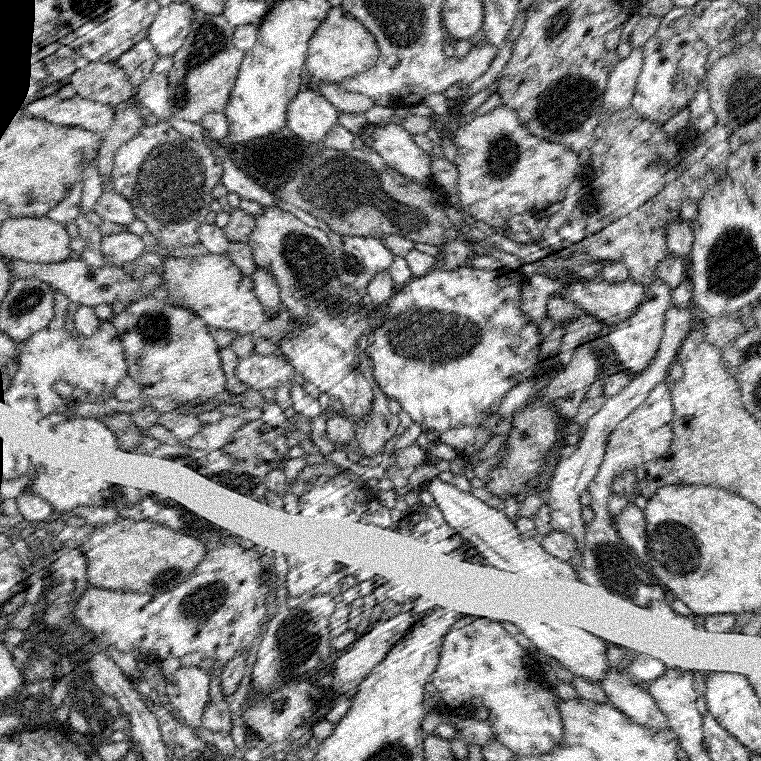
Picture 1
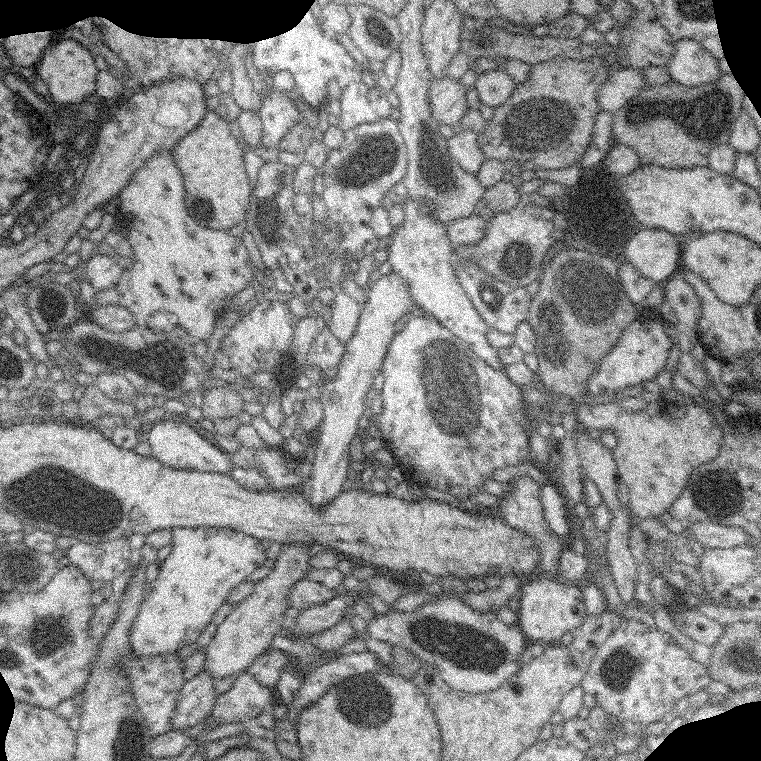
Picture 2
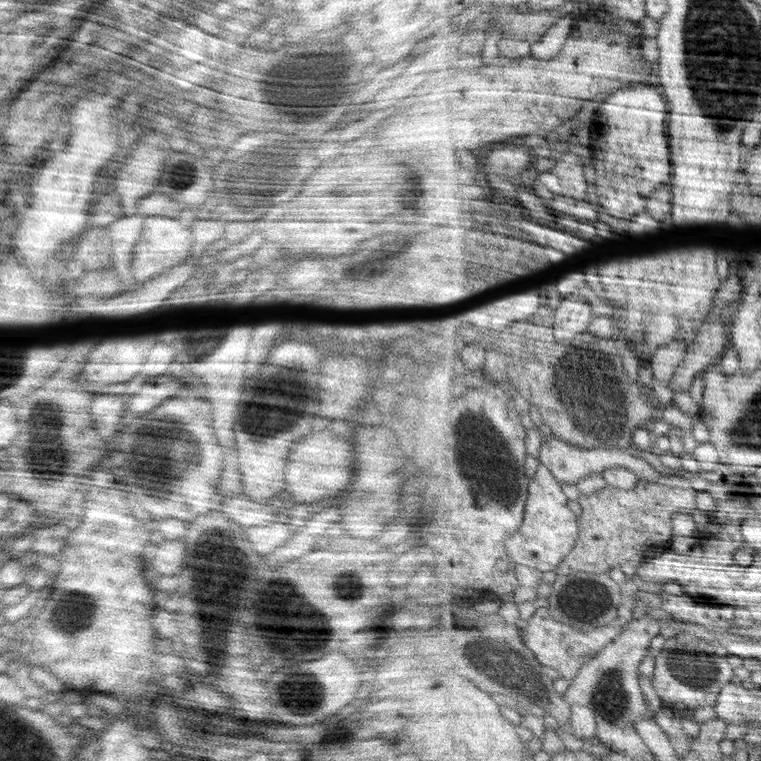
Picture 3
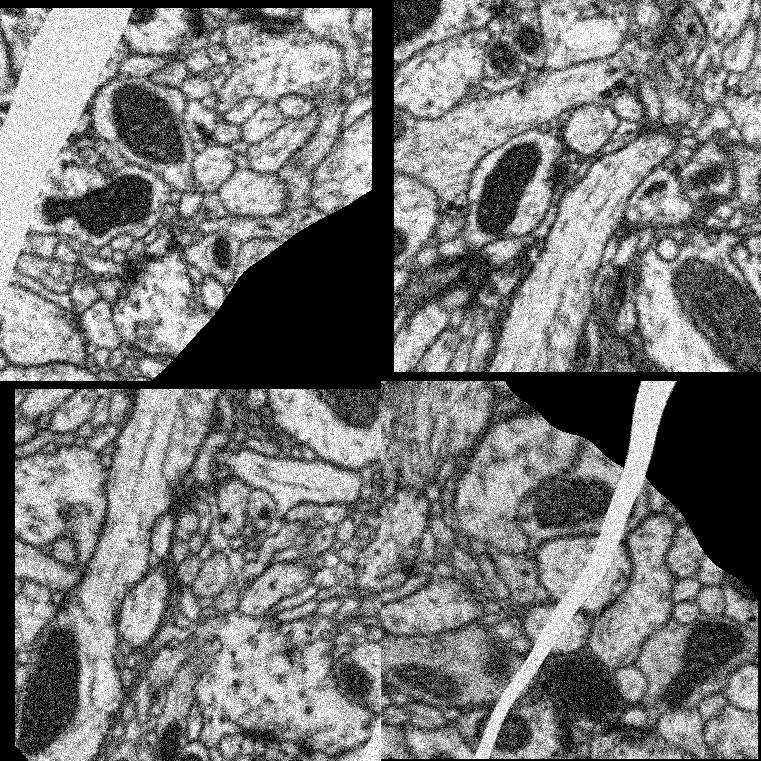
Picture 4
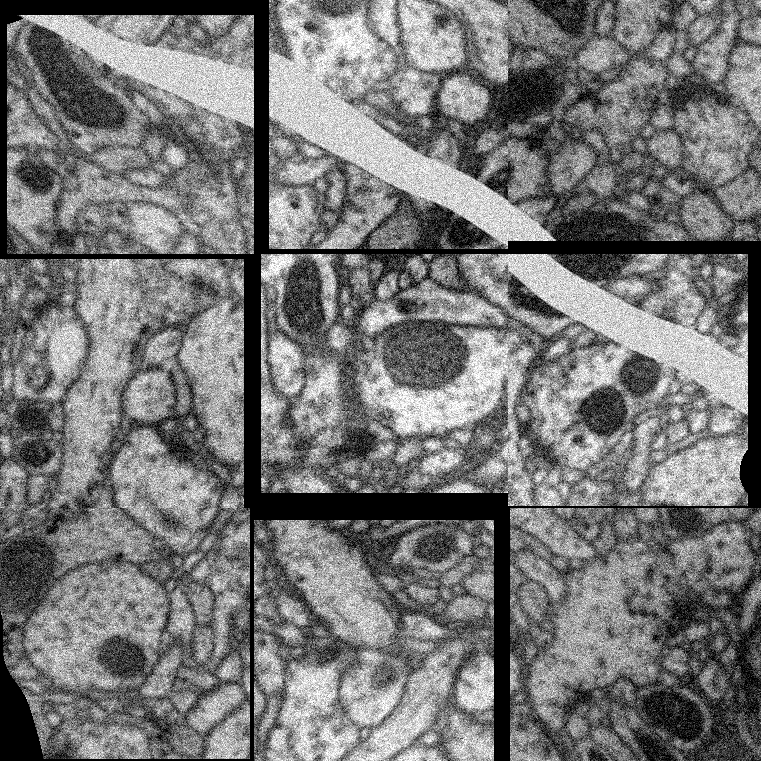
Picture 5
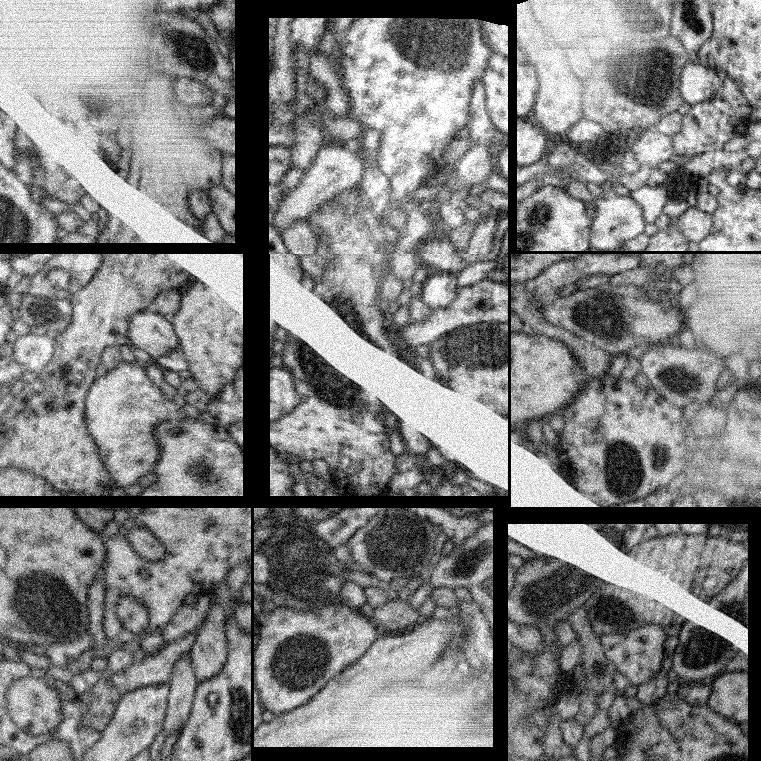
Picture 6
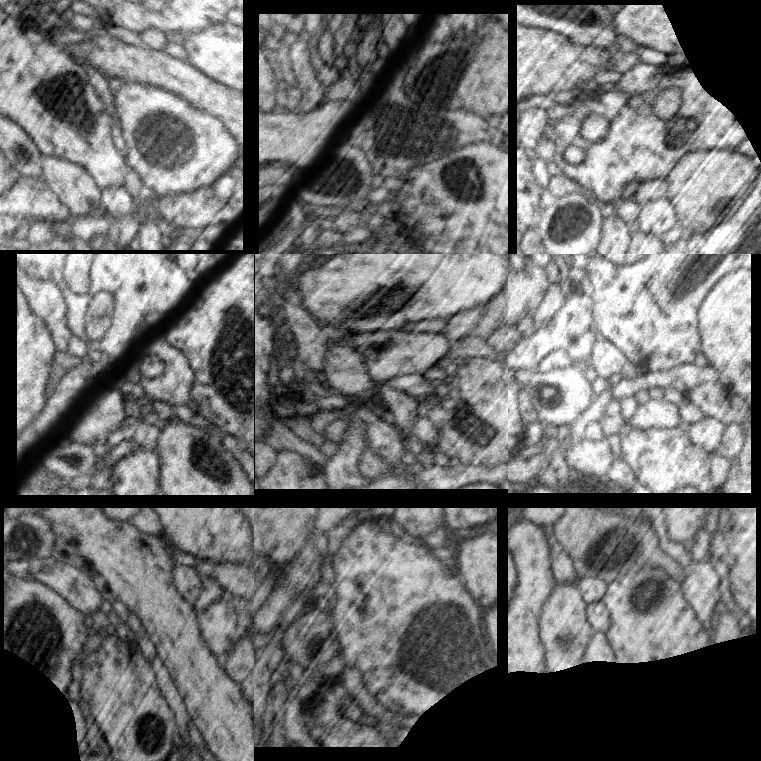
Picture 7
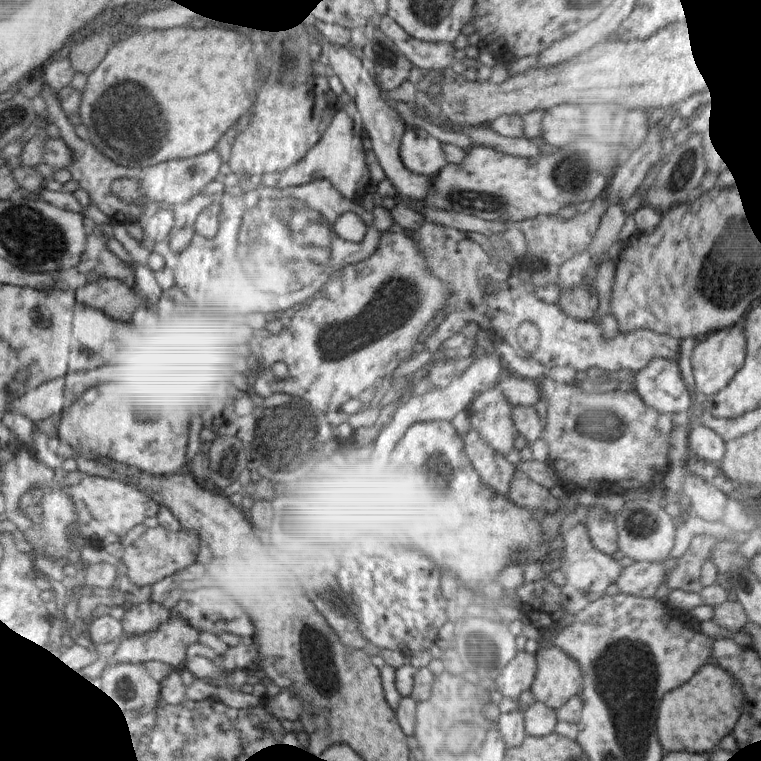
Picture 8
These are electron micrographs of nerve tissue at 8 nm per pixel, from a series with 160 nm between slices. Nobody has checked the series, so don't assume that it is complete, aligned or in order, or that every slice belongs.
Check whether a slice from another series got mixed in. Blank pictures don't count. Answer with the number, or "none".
3

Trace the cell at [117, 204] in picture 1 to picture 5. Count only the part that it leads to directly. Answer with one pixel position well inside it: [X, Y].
[666, 146]

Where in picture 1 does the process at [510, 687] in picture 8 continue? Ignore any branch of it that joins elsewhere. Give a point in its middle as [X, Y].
[119, 249]

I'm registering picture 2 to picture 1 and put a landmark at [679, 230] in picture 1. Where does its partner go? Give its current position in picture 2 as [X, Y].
[631, 612]

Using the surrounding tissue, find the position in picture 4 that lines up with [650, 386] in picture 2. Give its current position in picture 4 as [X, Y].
[426, 579]

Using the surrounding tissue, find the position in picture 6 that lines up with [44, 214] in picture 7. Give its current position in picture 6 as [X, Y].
[170, 650]

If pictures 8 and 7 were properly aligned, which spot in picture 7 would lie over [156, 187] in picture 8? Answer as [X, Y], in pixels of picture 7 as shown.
[45, 285]

